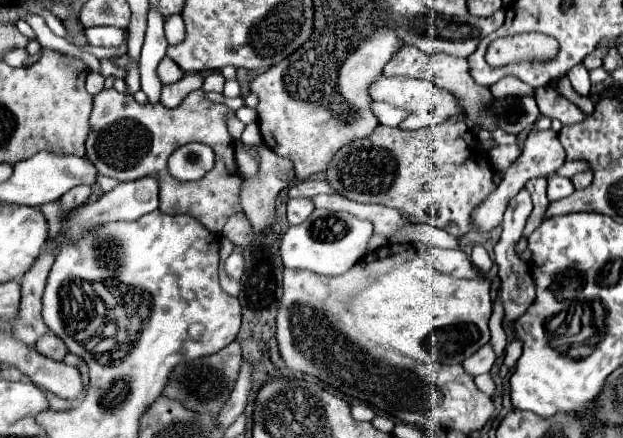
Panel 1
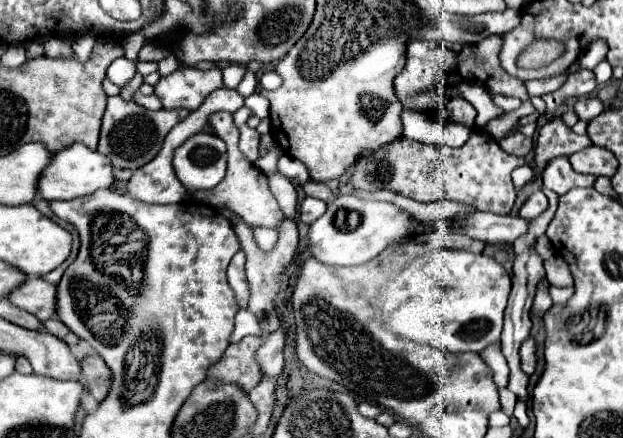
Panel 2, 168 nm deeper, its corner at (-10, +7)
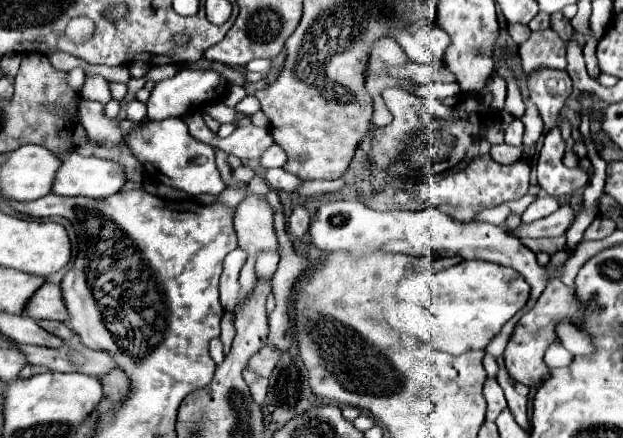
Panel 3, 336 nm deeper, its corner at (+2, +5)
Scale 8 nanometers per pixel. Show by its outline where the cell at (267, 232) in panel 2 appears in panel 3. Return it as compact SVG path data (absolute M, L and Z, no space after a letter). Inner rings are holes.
M276 252L260 254L258 260L256 260L256 274L262 280L272 280L272 276L276 272L276 266L278 266L278 260L280 260L280 256Z

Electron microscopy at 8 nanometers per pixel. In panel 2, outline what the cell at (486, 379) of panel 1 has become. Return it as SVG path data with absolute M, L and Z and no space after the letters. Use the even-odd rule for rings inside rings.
M500 388L500 390L498 390L498 394L500 394L502 410L504 410L508 416L512 416L512 410L514 410L514 404L516 404L516 394L514 394L514 392L510 392L508 388Z

